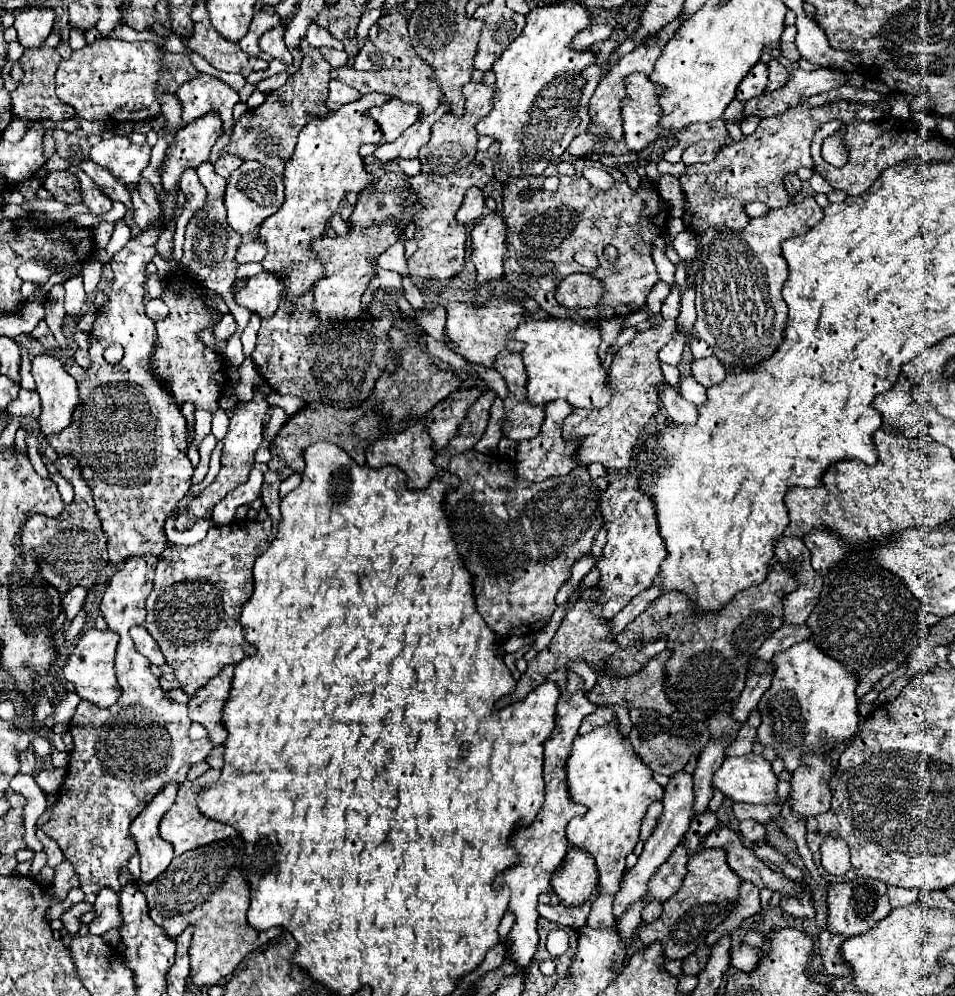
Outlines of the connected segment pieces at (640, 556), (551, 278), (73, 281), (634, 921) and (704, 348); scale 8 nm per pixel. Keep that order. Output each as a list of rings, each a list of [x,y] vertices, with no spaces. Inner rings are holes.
[[[635,474],[610,484],[599,502],[599,508],[607,526],[607,544],[595,564],[601,574],[597,584],[601,584],[599,590],[603,590],[603,602],[595,606],[593,614],[601,620],[611,620],[631,602],[633,596],[653,586],[653,580],[659,574],[659,566],[667,558],[667,550],[657,530],[655,506],[647,494],[637,490]]]
[[[577,158],[577,174],[563,176],[555,168],[557,162],[553,162],[543,176],[517,178],[515,182],[511,180],[505,184],[505,186],[531,186],[529,190],[531,196],[527,200],[523,200],[523,196],[517,192],[507,192],[503,196],[503,220],[507,226],[505,238],[507,252],[503,256],[505,266],[503,276],[513,288],[523,290],[553,318],[567,318],[567,314],[571,314],[567,308],[561,308],[555,300],[557,284],[575,272],[591,274],[587,268],[579,266],[573,260],[573,254],[581,248],[595,252],[601,262],[601,268],[597,268],[597,274],[593,274],[593,278],[603,282],[601,306],[587,308],[587,314],[583,314],[591,320],[633,314],[635,310],[645,306],[647,294],[659,282],[651,258],[651,248],[653,236],[665,228],[667,220],[663,198],[649,180],[641,180],[641,188],[631,190],[625,174],[619,172],[617,168],[609,168],[609,174],[615,180],[613,188],[597,190],[581,176],[581,170],[587,168],[589,164],[599,166],[599,162],[587,162],[583,158]],[[547,176],[559,176],[561,182],[555,192],[543,190],[543,180]],[[607,244],[617,248],[615,266],[611,266],[603,256],[603,248]]]
[[[83,276],[69,278],[65,284],[65,314],[79,318],[85,308],[85,290],[83,290]]]
[[[641,900],[641,902],[633,904],[631,910],[627,910],[627,914],[623,914],[623,918],[619,920],[619,930],[621,930],[621,934],[623,934],[623,942],[625,942],[625,944],[629,942],[629,938],[633,936],[635,928],[637,928],[639,922],[641,922],[641,910],[643,910],[645,902],[647,902],[647,900]]]
[[[696,336],[692,337],[690,348],[695,359],[706,358],[713,355],[713,347],[704,340],[698,339]]]

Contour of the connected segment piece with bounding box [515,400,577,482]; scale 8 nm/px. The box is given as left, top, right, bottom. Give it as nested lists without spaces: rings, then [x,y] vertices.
[[[555,400],[545,408],[545,420],[541,424],[541,432],[531,438],[531,440],[523,440],[517,444],[517,468],[515,474],[517,478],[523,478],[527,482],[543,482],[551,476],[565,476],[567,472],[571,472],[575,468],[575,460],[573,454],[577,450],[575,442],[565,442],[563,434],[561,434],[561,422],[569,416],[571,406],[567,402]]]

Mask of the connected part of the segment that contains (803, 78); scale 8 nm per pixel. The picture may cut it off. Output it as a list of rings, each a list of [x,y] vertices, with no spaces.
[[[797,68],[791,72],[787,84],[773,92],[765,91],[759,98],[751,98],[745,102],[743,112],[739,114],[737,122],[743,122],[749,116],[769,118],[775,114],[783,114],[801,104],[803,98],[829,92],[831,88],[839,88],[845,84],[845,74],[839,70],[819,68],[815,72],[807,72]]]

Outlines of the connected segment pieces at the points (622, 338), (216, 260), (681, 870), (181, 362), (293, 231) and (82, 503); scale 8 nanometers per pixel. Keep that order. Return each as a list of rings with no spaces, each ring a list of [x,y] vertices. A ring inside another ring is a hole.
[[[627,328],[627,330],[625,330],[623,334],[619,334],[619,336],[617,336],[617,340],[615,340],[615,342],[609,346],[609,348],[611,348],[611,352],[615,354],[615,352],[617,352],[621,346],[629,344],[629,342],[635,338],[635,334],[637,334],[637,332],[635,332],[635,328]]]
[[[209,162],[201,164],[197,168],[199,180],[207,190],[207,200],[201,212],[205,216],[193,216],[193,220],[187,224],[185,230],[185,244],[183,244],[183,258],[181,262],[185,264],[187,272],[191,278],[199,278],[207,290],[213,290],[217,294],[223,294],[231,290],[231,284],[235,280],[237,264],[235,264],[235,252],[241,244],[241,236],[229,228],[225,222],[225,206],[223,206],[223,194],[225,194],[225,178],[217,176],[213,172],[213,166]]]
[[[681,842],[681,844],[673,850],[671,860],[669,860],[667,864],[663,864],[663,868],[661,868],[661,870],[653,876],[653,880],[649,882],[651,886],[649,886],[649,896],[647,896],[647,900],[651,900],[651,898],[661,900],[661,898],[663,898],[663,902],[665,902],[667,898],[671,898],[671,894],[675,894],[675,892],[679,890],[679,886],[683,884],[687,873],[686,866],[688,860],[687,848],[685,848],[685,844]]]
[[[189,282],[189,284],[191,286],[185,294],[175,294],[167,290],[161,296],[161,300],[169,306],[169,314],[165,320],[157,322],[159,346],[155,348],[153,356],[153,372],[167,384],[177,404],[191,400],[195,408],[215,412],[219,408],[221,390],[227,384],[227,364],[221,354],[213,352],[197,338],[197,332],[209,324],[217,324],[223,314],[215,312],[211,306],[205,304],[203,286],[199,282]]]
[[[367,94],[357,102],[345,104],[341,106],[339,112],[331,112],[325,120],[313,120],[311,124],[307,124],[301,132],[299,132],[299,142],[295,148],[293,158],[287,162],[285,166],[285,202],[279,208],[279,212],[275,212],[273,216],[269,216],[257,230],[257,240],[261,244],[267,246],[267,256],[263,258],[261,266],[265,272],[275,274],[277,278],[283,280],[285,288],[283,288],[283,298],[289,302],[295,302],[299,296],[303,296],[305,292],[311,290],[311,286],[323,278],[323,264],[315,258],[315,254],[311,252],[311,242],[319,236],[323,236],[323,232],[327,230],[329,218],[337,212],[339,204],[343,202],[343,198],[353,190],[353,182],[361,182],[361,156],[359,156],[359,148],[363,144],[379,144],[381,142],[381,130],[379,126],[369,118],[363,116],[371,106],[375,104],[383,104],[391,100],[389,96],[383,94]],[[307,194],[313,194],[313,206],[309,204]]]
[[[61,456],[55,460],[59,474],[69,480],[75,488],[75,500],[65,506],[65,510],[57,518],[47,516],[31,516],[21,532],[21,546],[33,548],[39,556],[41,574],[47,582],[51,582],[61,594],[69,592],[73,586],[81,584],[87,590],[95,584],[107,562],[107,544],[101,530],[101,522],[95,512],[95,502],[89,484],[81,476],[79,462],[73,456]]]

